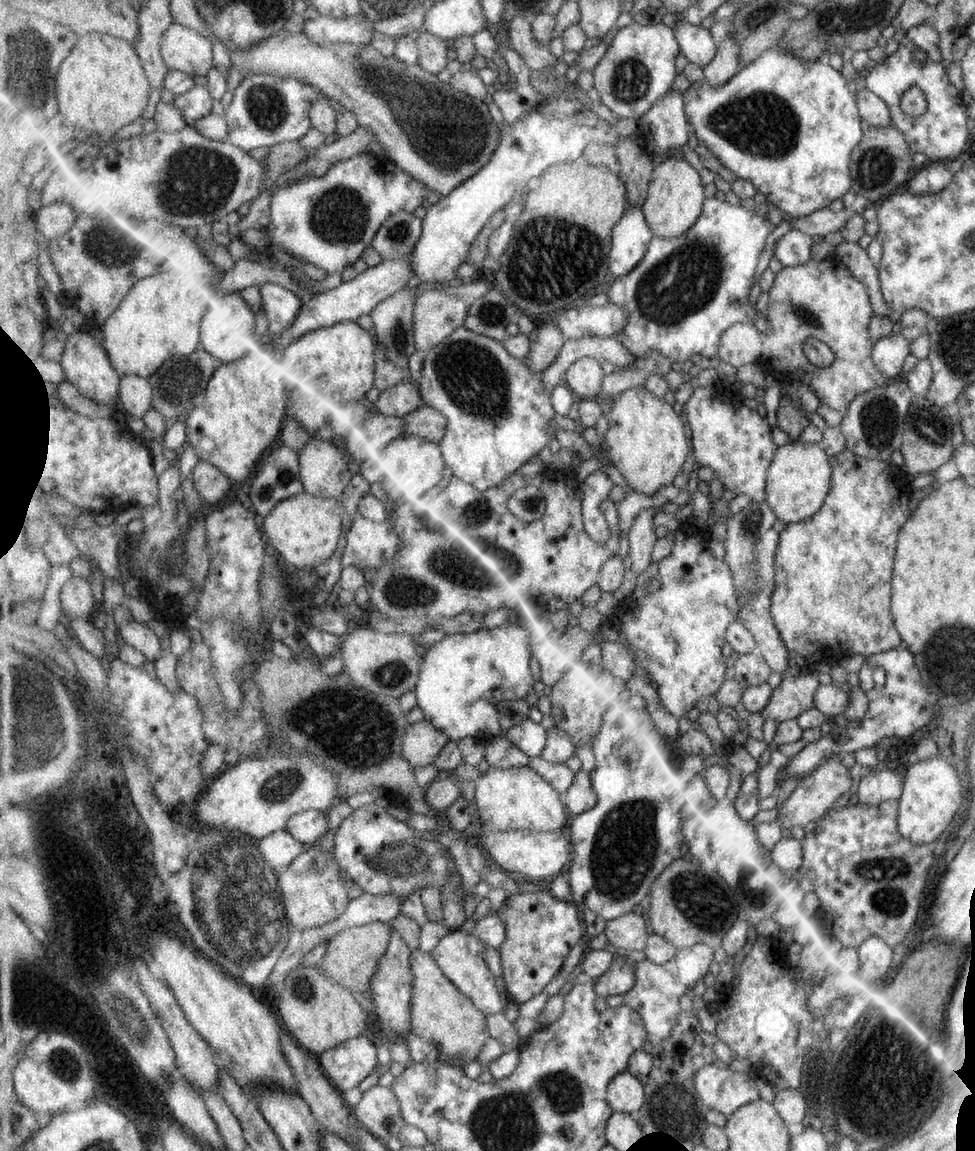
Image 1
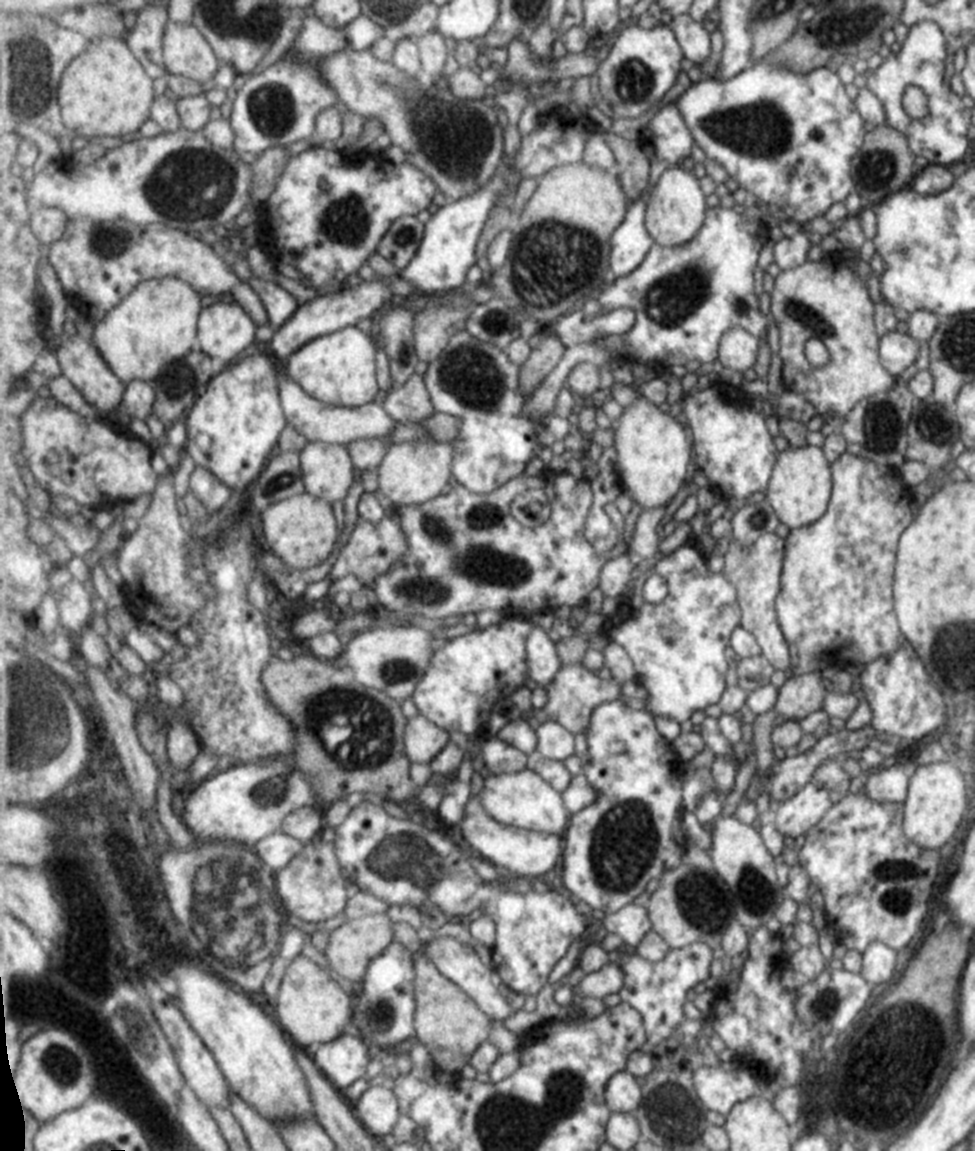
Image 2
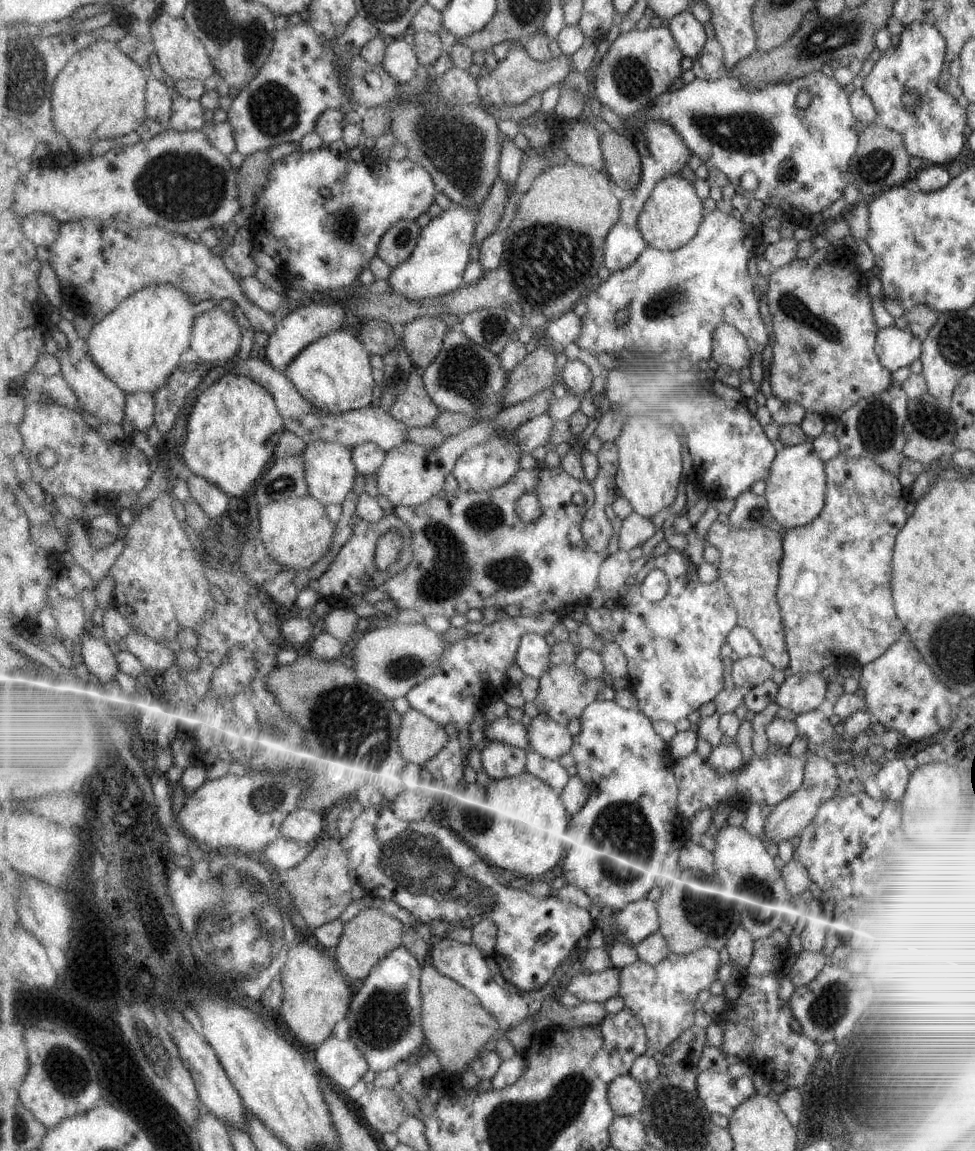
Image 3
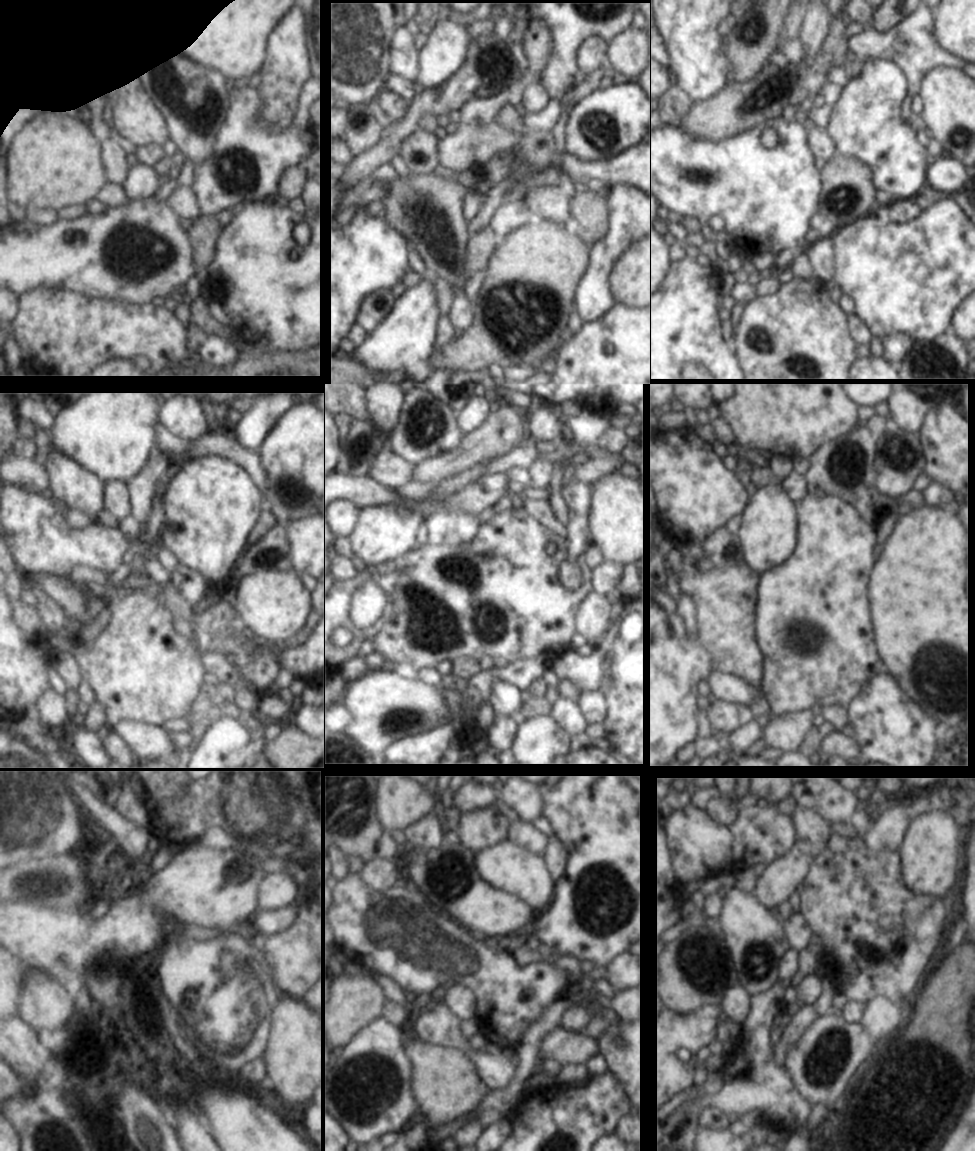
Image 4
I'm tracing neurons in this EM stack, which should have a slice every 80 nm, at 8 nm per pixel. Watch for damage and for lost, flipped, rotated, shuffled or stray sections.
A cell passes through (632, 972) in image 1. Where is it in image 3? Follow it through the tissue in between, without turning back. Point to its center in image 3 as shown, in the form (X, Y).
(594, 987)

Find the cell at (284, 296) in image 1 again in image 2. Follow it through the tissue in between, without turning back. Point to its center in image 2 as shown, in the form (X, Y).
(281, 305)

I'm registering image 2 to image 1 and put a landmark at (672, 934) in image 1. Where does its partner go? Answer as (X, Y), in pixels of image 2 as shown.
(669, 931)

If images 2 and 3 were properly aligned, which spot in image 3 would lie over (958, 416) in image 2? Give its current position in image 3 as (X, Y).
(954, 415)

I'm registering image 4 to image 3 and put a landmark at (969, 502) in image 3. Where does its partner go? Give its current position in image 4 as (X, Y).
(940, 537)

